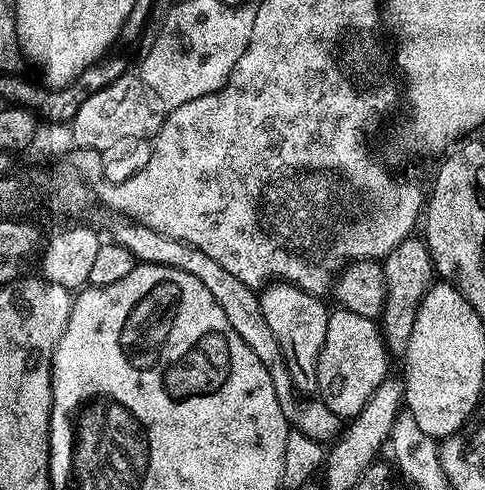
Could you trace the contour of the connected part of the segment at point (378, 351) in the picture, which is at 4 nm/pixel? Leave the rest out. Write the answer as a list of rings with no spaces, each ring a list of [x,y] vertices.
[[[334,308],[329,314],[327,339],[317,360],[319,400],[342,419],[360,417],[363,407],[375,395],[375,387],[383,383],[390,372],[391,358],[381,338],[381,330],[374,318],[364,318],[344,308]]]

